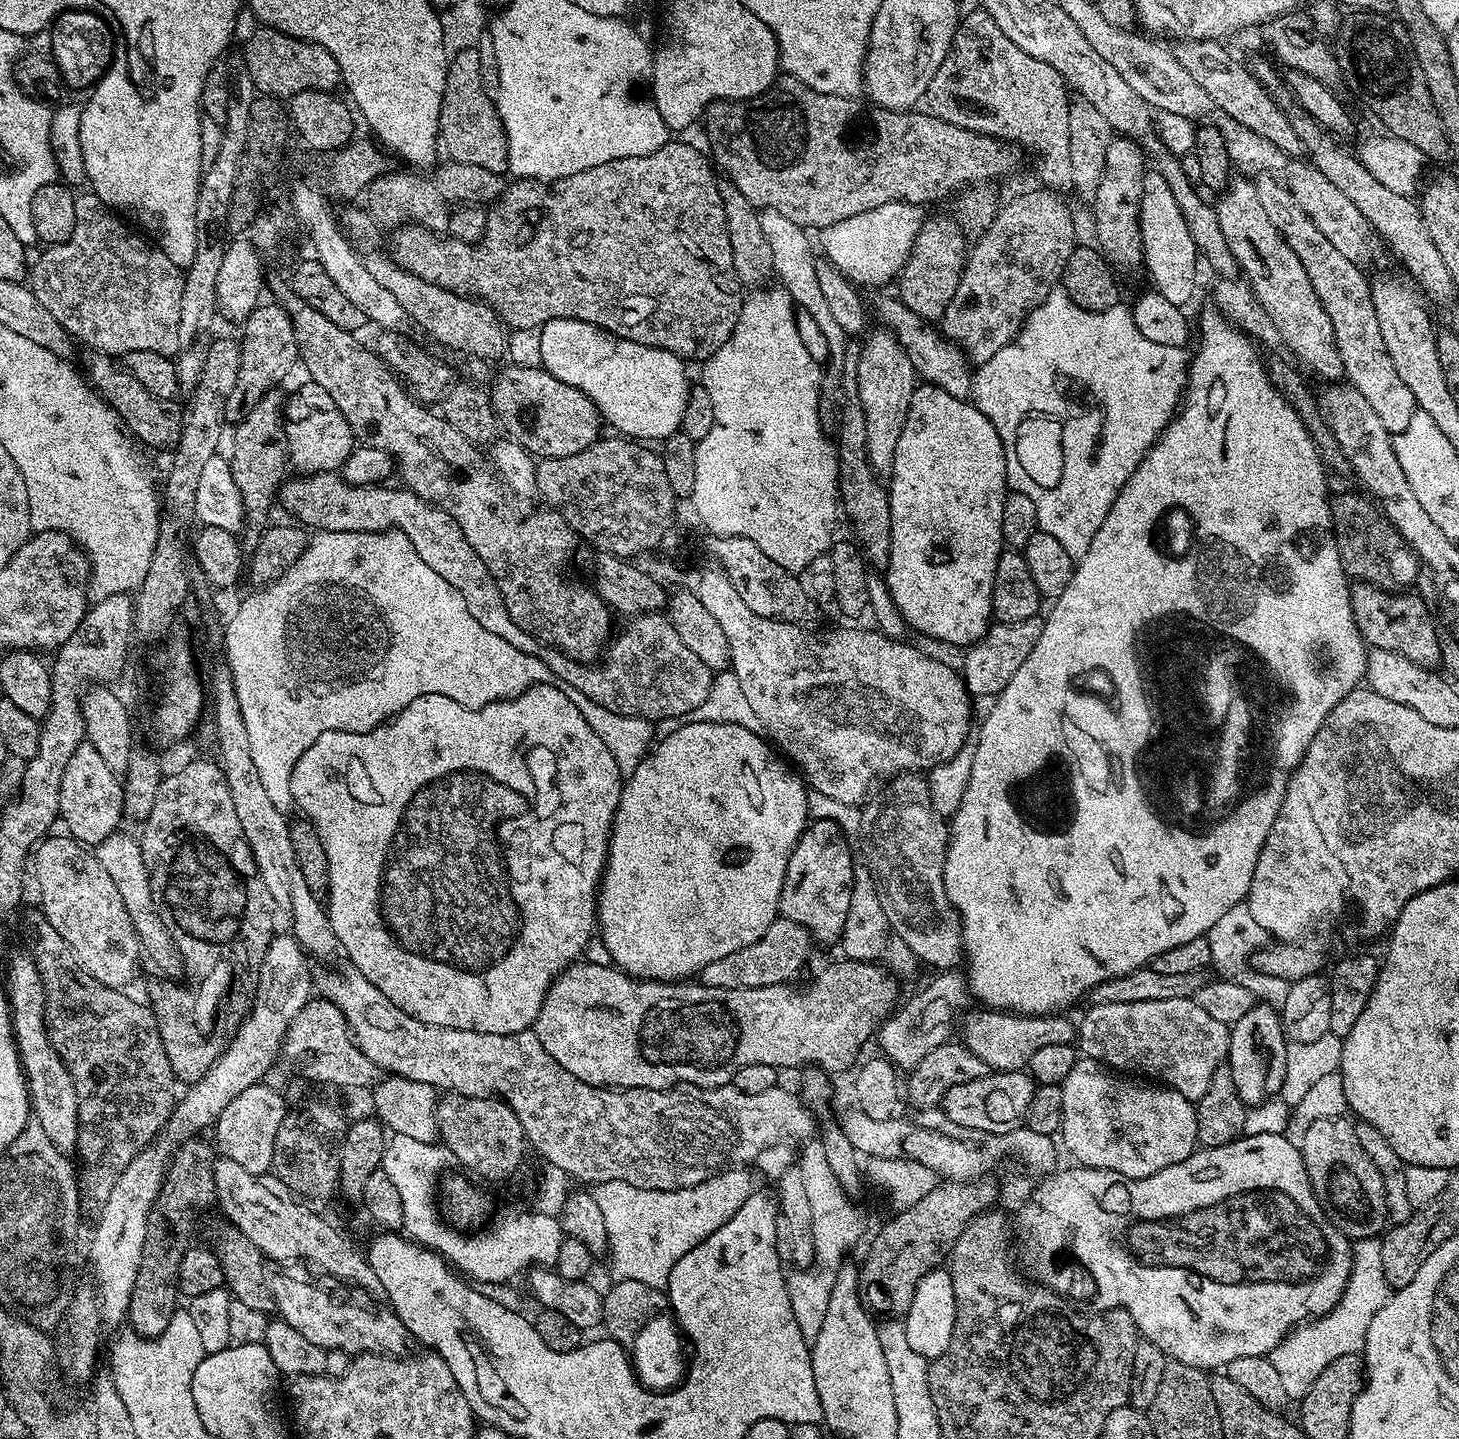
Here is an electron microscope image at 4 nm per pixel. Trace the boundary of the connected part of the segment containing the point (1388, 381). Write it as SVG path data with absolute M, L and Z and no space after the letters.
M1261 175L1255 185L1270 222L1278 226L1278 234L1286 238L1286 246L1290 246L1290 250L1298 254L1302 266L1306 266L1314 294L1318 294L1326 314L1330 314L1330 326L1334 326L1334 338L1347 383L1356 388L1366 402L1370 402L1374 414L1378 414L1388 433L1401 432L1410 426L1410 418L1418 411L1416 399L1414 394L1410 394L1406 382L1398 378L1398 370L1394 370L1394 362L1390 362L1390 354L1386 354L1386 342L1382 342L1382 330L1378 330L1378 314L1374 314L1369 277L1364 277L1360 273L1363 272L1361 265L1350 262L1314 226L1306 211L1298 206L1294 195L1275 175Z

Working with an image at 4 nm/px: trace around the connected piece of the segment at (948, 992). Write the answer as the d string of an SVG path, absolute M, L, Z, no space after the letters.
M944 970L937 973L930 984L918 991L912 998L904 1001L878 1030L881 1053L897 1069L909 1072L931 1050L951 1039L952 1012L962 1009L970 999L970 989L965 973L960 970Z

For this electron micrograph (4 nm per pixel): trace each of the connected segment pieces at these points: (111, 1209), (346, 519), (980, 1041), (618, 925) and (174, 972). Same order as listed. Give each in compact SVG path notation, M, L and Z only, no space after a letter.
M291 934L273 935L272 941L264 951L259 966L252 1009L240 1024L240 1029L232 1036L232 1041L220 1052L217 1060L210 1066L200 1081L187 1089L188 1093L177 1099L170 1118L158 1139L143 1148L122 1172L109 1196L102 1202L100 1221L88 1248L88 1260L92 1263L92 1280L96 1283L96 1296L92 1292L75 1293L72 1307L66 1317L68 1341L62 1350L62 1364L76 1380L91 1381L97 1367L96 1355L100 1352L100 1327L105 1324L112 1328L124 1324L130 1306L130 1294L142 1262L142 1246L146 1246L148 1212L158 1198L168 1162L177 1144L193 1139L203 1128L211 1129L216 1119L250 1086L261 1083L272 1066L277 1063L284 1047L284 1035L290 1030L290 1022L307 1006L314 996L314 972L308 969L309 957L303 946Z
M313 472L311 475L300 474L295 477L297 480L291 480L291 478L285 479L281 483L278 491L278 504L279 507L284 507L286 511L292 516L297 516L299 523L308 530L319 530L321 532L386 532L392 529L395 531L406 534L406 538L410 538L410 542L416 550L418 550L418 556L422 558L430 570L434 570L434 574L442 574L442 578L446 578L446 582L450 582L450 586L454 586L454 590L458 590L458 594L462 594L462 602L466 602L466 610L470 610L470 614L474 614L475 620L482 625L485 630L490 630L490 634L498 634L498 638L506 638L506 642L510 642L510 646L518 646L518 650L522 650L526 654L530 654L534 658L538 658L546 667L556 675L557 681L561 685L569 684L574 686L574 690L579 690L581 693L586 694L591 701L596 702L599 706L604 706L610 711L614 711L616 714L626 716L637 716L640 719L646 719L651 722L658 722L658 720L676 720L681 718L691 717L694 710L698 710L698 706L702 706L702 702L706 702L706 697L710 695L710 686L712 685L712 677L714 675L710 666L706 666L706 662L702 662L694 653L687 648L684 643L678 638L678 630L674 630L674 626L668 621L667 615L660 612L645 612L643 614L636 614L631 617L632 620L624 629L619 632L618 635L607 645L606 651L602 656L602 663L600 662L585 662L582 660L575 660L574 658L567 656L562 650L557 648L551 648L548 644L543 644L536 636L531 636L526 630L522 630L522 626L518 626L518 622L514 622L514 618L510 618L510 610L506 610L506 602L502 598L502 594L498 590L498 582L490 574L490 570L486 570L486 562L482 562L482 558L478 558L477 552L474 550L474 546L470 546L470 542L466 542L466 534L462 534L462 526L458 526L458 522L454 522L454 518L448 513L445 508L440 508L436 504L430 504L428 501L423 500L421 496L415 496L413 492L409 492L407 488L403 486L397 486L397 488L388 488L392 486L377 486L374 488L367 488L366 486L350 486L350 482L346 482L336 472Z
M983 1010L964 1020L962 1043L978 1058L986 1062L990 1070L1019 1072L1027 1069L1039 1049L1047 1045L1072 1044L1077 1039L1078 1028L1067 1020L1067 1015L1021 1016L1011 1010Z
M692 720L676 727L680 726L669 736L661 740L659 737L648 755L639 762L638 768L623 781L618 810L612 823L612 837L608 840L608 861L604 864L604 874L600 877L600 887L596 893L598 940L600 936L608 951L607 959L620 971L627 972L637 980L684 982L710 966L710 962L718 962L718 958L726 958L726 954L734 954L734 950L742 950L742 946L758 942L758 938L762 938L762 934L766 934L766 930L770 930L778 918L786 866L798 838L810 820L809 789L805 781L787 759L778 755L777 749L760 732L751 732L746 730L746 726L737 724L705 720Z
M117 830L110 834L101 844L95 845L94 855L96 861L110 874L110 879L118 889L118 894L122 894L122 902L126 902L126 914L130 914L130 922L134 926L136 936L140 940L141 953L168 978L180 978L185 975L184 959L170 934L166 930L166 922L160 919L161 909L155 905L153 891L149 889L149 879L147 878L146 862L142 858L142 846L139 839L125 830Z

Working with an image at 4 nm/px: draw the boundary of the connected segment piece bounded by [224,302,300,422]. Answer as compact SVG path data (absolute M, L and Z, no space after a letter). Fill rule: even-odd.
M261 303L243 321L244 337L239 337L240 365L238 366L238 382L234 382L234 390L228 393L225 421L239 422L262 402L268 392L279 389L280 383L292 372L292 367L297 367L300 351L294 334L292 316L279 303Z

